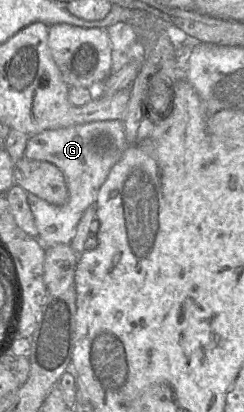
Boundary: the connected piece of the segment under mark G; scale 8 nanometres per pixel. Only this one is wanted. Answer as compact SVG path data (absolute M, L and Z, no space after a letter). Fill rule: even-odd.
M121 120L95 121L67 128L46 130L29 136L24 157L55 165L63 173L68 188L68 199L60 206L52 205L27 192L27 201L38 230L38 239L44 246L70 244L84 212L88 207L95 205L100 187L126 148L125 128Z

